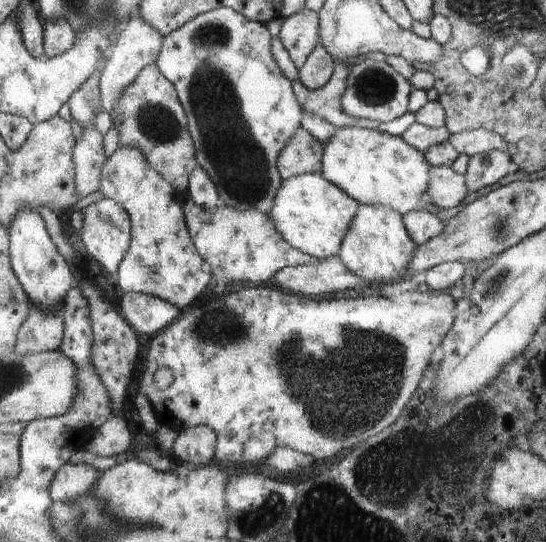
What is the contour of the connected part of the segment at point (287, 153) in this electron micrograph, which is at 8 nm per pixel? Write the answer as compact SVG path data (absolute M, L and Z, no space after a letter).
M301 125L291 143L281 151L278 169L282 179L303 173L322 173L323 149L321 141Z

